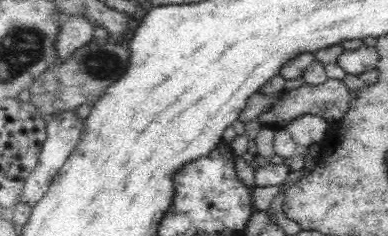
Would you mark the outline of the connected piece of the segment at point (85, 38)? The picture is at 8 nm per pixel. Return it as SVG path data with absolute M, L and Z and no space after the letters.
M84 16L63 18L56 43L56 60L64 60L75 49L94 40L93 23Z

